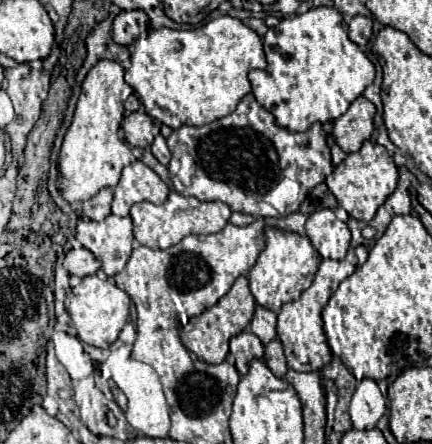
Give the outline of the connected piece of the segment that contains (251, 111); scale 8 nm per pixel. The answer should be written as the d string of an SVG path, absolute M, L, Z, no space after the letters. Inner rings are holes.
M248 94L240 100L234 114L214 120L206 126L182 126L174 130L168 138L172 152L170 160L170 178L174 190L182 196L194 196L202 202L220 200L228 204L234 212L260 216L274 216L276 210L264 202L264 196L282 180L294 178L302 184L304 192L314 190L324 178L334 170L330 160L330 148L326 144L326 132L322 124L312 124L306 132L290 132L276 124L276 118L262 108L254 94ZM184 152L190 152L196 158L196 172L192 186L184 188L176 178L178 160Z

